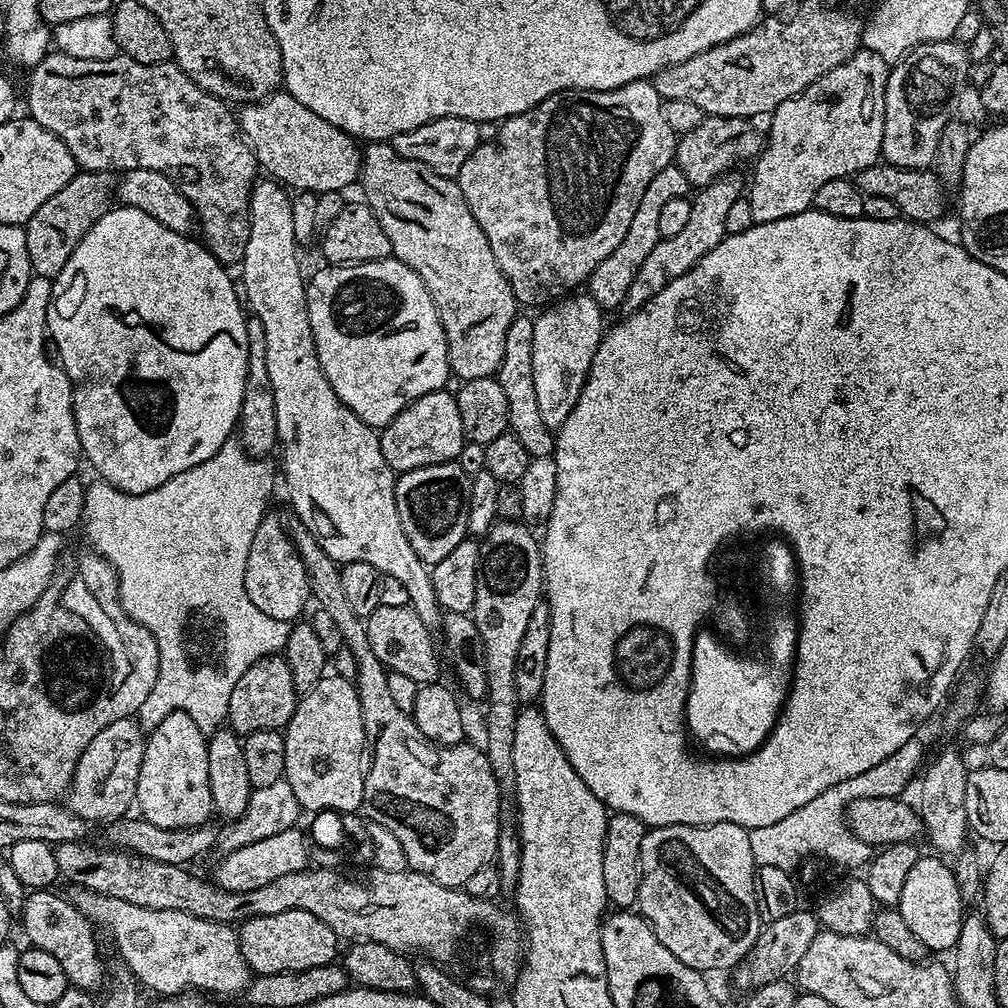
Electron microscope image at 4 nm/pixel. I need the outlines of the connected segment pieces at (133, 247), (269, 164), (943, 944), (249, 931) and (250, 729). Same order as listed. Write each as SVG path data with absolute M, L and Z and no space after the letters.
M116 206L105 212L102 218L98 218L94 226L90 226L86 238L82 238L74 254L70 254L70 262L66 262L66 266L62 266L62 270L52 280L47 335L51 343L52 340L56 343L55 355L58 357L58 363L72 384L74 422L78 426L80 451L83 459L87 463L89 460L100 471L97 473L119 492L130 494L149 492L162 486L162 482L182 474L182 470L190 470L206 462L206 458L214 458L214 454L222 450L224 443L233 439L240 423L242 394L246 390L248 373L246 308L237 285L235 288L231 278L228 277L229 269L212 257L211 252L199 239L192 239L191 235L183 236L162 226L162 222L150 218L150 214L142 210Z
M277 90L264 100L239 109L240 131L256 154L257 165L271 179L301 192L344 192L360 179L362 152L357 141L326 118L314 114L287 92Z
M921 855L918 862L910 869L910 875L902 886L902 898L898 910L902 918L906 918L906 926L914 930L914 935L922 938L922 942L935 952L955 949L958 934L962 930L962 922L966 915L966 907L958 890L953 869L939 855Z
M282 910L282 914L255 916L239 925L238 935L242 958L256 976L301 972L314 966L326 966L338 956L338 937L326 922L306 914L306 910Z
M283 655L267 656L262 658L259 664L250 666L250 670L242 674L242 678L238 678L238 683L230 693L226 724L241 738L263 728L283 730L288 727L297 703L298 693L290 678L290 668Z

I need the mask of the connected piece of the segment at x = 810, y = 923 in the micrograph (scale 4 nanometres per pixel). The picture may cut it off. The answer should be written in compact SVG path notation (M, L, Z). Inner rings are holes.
M798 908L794 914L765 925L754 946L733 969L735 988L742 994L748 994L768 982L781 980L793 973L819 931L817 915L804 908Z

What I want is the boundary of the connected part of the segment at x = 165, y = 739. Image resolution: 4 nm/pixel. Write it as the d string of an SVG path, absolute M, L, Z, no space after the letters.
M185 712L166 714L166 718L147 733L135 807L140 808L143 819L159 828L198 828L213 819L208 736Z

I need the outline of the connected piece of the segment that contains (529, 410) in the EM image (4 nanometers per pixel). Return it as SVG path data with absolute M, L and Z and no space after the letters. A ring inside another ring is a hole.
M524 314L517 315L514 322L510 322L510 330L506 330L506 350L500 363L498 379L502 391L506 393L508 407L508 426L512 435L526 446L529 457L551 457L554 452L554 432L542 420L542 413L538 408L537 391L534 390L534 371L531 366L534 343L533 317Z

